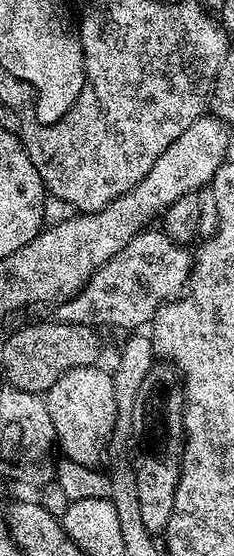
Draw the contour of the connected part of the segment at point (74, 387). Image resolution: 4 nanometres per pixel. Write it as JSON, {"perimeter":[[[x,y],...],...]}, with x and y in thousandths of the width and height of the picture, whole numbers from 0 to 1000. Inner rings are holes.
{"perimeter":[[[406,656],[329,660],[278,667],[226,696],[209,696],[192,719],[209,736],[209,754],[226,757],[226,775],[244,795],[244,808],[291,829],[419,838],[444,827],[470,779],[483,775],[487,755],[500,754],[500,723],[487,718],[487,682],[470,669],[423,664]]]}

